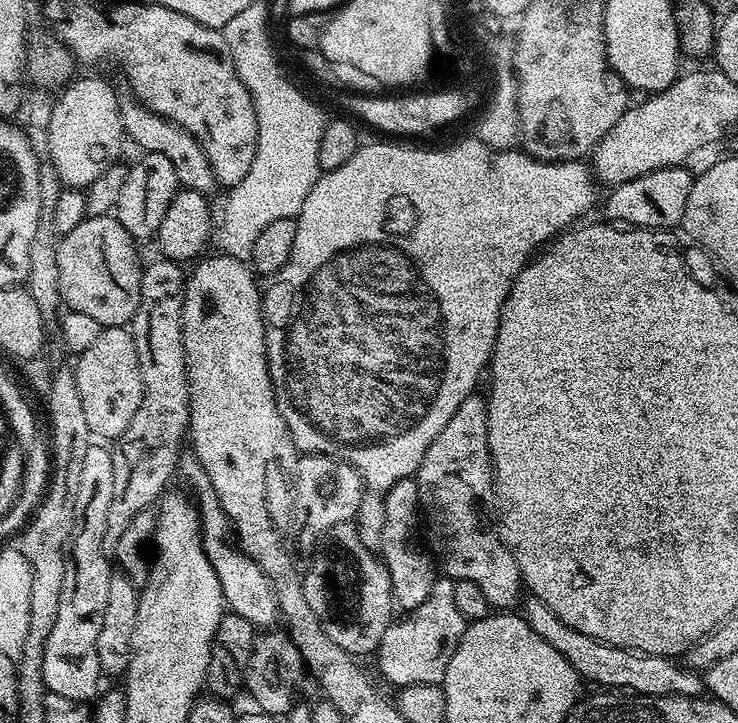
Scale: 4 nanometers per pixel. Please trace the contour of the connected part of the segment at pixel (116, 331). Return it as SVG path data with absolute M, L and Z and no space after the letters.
M101 327L98 339L90 345L85 352L75 357L74 371L76 373L76 385L78 386L78 398L82 398L82 411L86 414L86 426L92 431L93 437L104 442L115 441L117 436L130 426L138 406L142 406L142 370L138 366L138 350L134 346L134 338L127 327L118 328Z

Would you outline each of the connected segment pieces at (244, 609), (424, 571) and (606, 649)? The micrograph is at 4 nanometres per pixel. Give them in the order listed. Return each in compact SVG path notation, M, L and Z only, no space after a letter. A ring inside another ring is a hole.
M184 454L178 460L179 475L184 475L184 480L190 487L196 488L196 498L194 505L196 512L199 513L200 540L204 544L204 553L213 567L213 572L218 576L218 582L224 595L224 603L234 614L246 618L253 628L257 630L268 630L277 623L278 609L276 607L276 595L272 589L272 584L262 574L262 570L249 556L241 552L234 543L234 533L232 525L228 522L228 516L222 510L218 502L218 494L214 494L214 486L202 470L200 463L196 461L195 455Z
M409 478L398 482L390 491L383 493L382 499L386 510L386 526L382 526L382 542L378 552L390 574L395 607L400 610L411 610L426 602L434 582L438 579L438 568L433 557L425 551L422 544L420 549L420 544L416 541L420 499L415 479Z
M528 594L523 597L522 615L530 630L534 630L542 642L554 646L554 650L558 650L558 654L562 654L562 658L566 658L566 662L570 662L570 666L574 666L574 670L585 681L593 680L596 684L605 684L608 687L605 689L627 690L638 696L696 698L701 695L701 677L695 671L686 670L683 663L667 656L647 656L645 652L629 652L627 648L602 644L594 637L566 626L566 622L562 622L562 618L558 618L558 614L554 614L554 610L550 610L550 606L546 606L537 596Z

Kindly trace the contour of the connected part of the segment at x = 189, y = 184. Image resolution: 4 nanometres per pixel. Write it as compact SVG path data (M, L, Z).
M124 98L120 101L120 117L124 127L125 137L132 140L140 147L141 153L153 152L163 154L164 157L174 165L174 174L178 174L178 182L181 188L189 188L195 192L212 194L218 188L216 180L212 176L210 164L200 143L184 128L177 127L166 117L156 112L149 112L139 100L135 98Z

